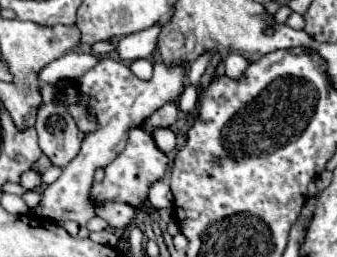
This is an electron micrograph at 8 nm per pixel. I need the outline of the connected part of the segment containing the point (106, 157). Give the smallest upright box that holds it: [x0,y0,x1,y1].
[33,57,187,225]

